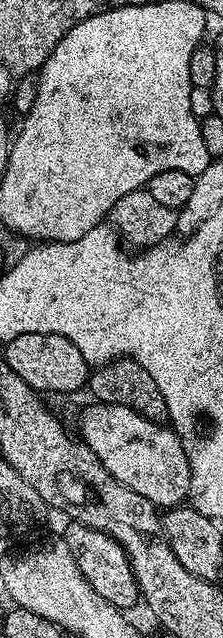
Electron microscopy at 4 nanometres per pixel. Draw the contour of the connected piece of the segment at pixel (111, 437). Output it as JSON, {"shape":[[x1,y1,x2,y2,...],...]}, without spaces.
{"shape":[[91,404,80,417,80,433,88,444,87,452,98,458,118,483,126,483,126,487,150,499,152,505,183,506,191,490,192,468,176,430,138,415,130,407]]}

